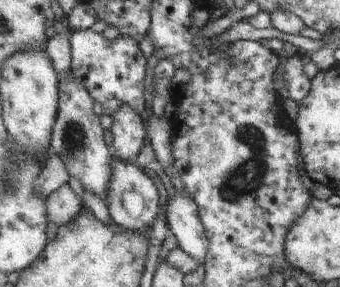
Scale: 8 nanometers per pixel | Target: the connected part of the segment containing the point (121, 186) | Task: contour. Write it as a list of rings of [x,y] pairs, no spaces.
[[[114,156],[112,172],[114,180],[111,182],[110,195],[106,198],[106,205],[110,218],[129,231],[151,232],[154,220],[160,214],[160,192],[155,181],[152,182],[152,173],[138,164],[127,163],[125,160]]]

